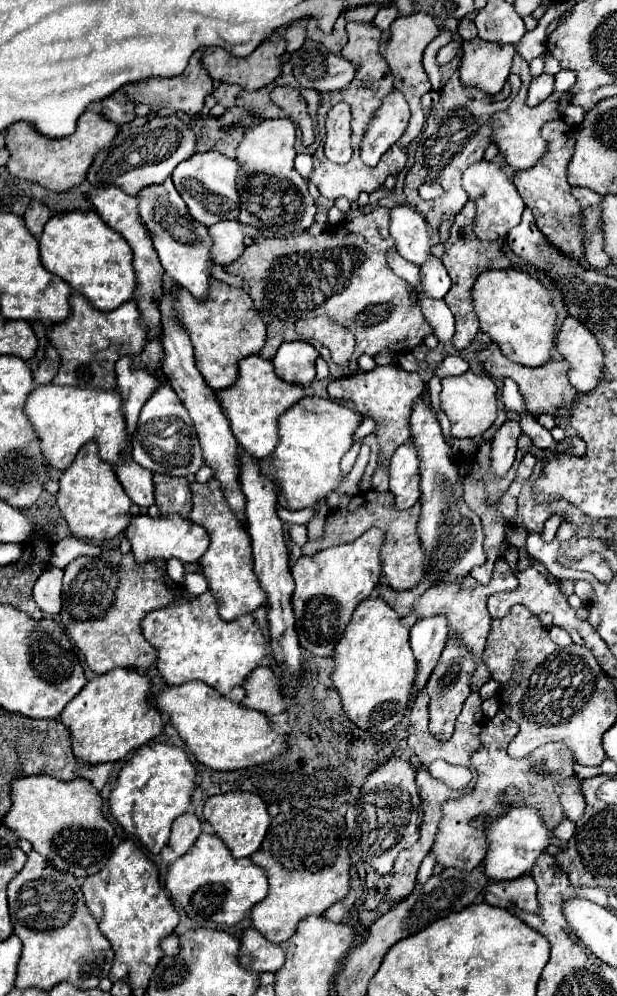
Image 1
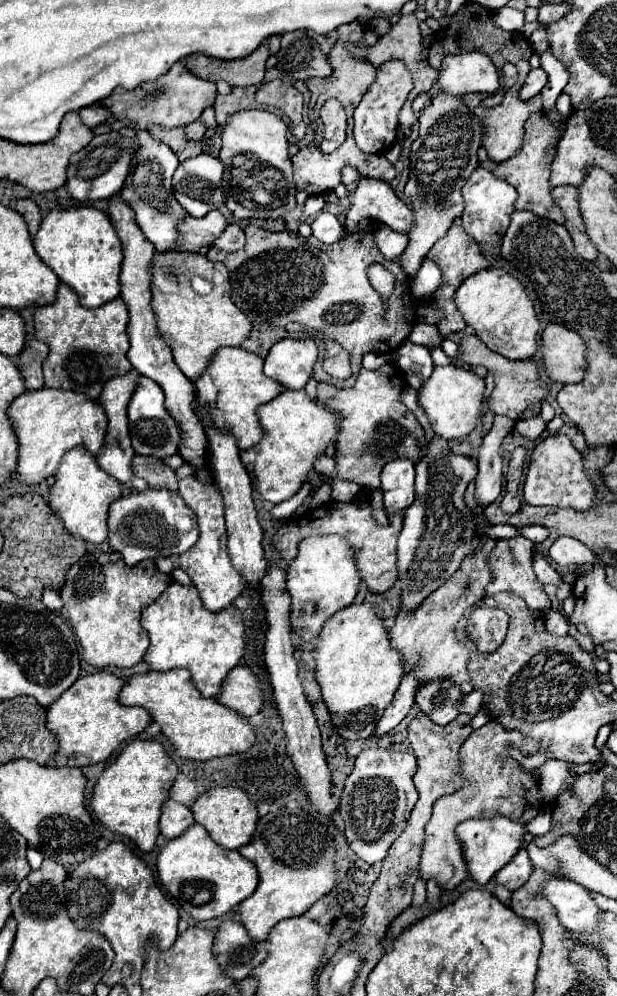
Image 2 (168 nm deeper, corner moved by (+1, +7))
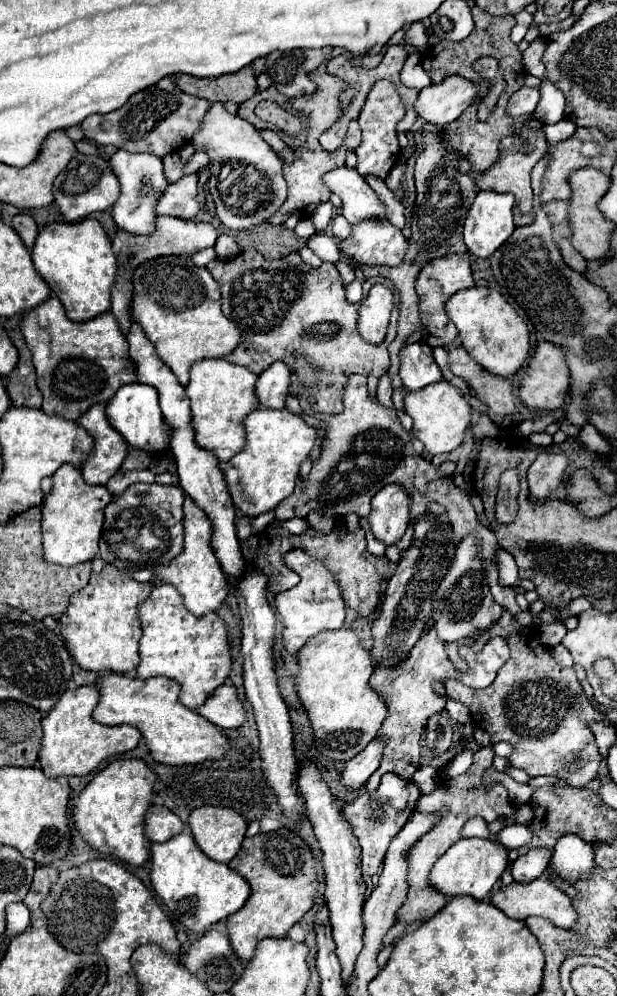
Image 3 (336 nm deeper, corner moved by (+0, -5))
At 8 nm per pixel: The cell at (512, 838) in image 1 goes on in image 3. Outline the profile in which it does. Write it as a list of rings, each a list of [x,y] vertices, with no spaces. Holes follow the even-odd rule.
[[[463,838],[455,842],[451,850],[437,860],[437,864],[431,870],[429,884],[445,896],[467,894],[477,900],[485,900],[505,868],[507,868],[507,850],[501,844],[485,838]]]

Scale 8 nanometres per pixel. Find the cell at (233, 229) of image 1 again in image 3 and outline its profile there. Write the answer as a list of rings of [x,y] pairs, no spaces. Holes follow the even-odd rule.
[[[157,216],[157,226],[155,232],[151,236],[137,236],[137,234],[125,234],[123,230],[117,230],[117,236],[113,240],[113,250],[119,262],[119,270],[115,276],[115,284],[111,288],[111,312],[117,318],[119,328],[123,330],[123,336],[129,334],[131,330],[131,316],[129,316],[129,308],[131,308],[131,274],[133,268],[145,260],[157,258],[157,256],[191,256],[197,250],[203,248],[211,248],[215,246],[217,240],[217,228],[213,224],[203,224],[203,222],[187,222],[187,220],[179,220],[179,218],[171,218],[171,216]]]

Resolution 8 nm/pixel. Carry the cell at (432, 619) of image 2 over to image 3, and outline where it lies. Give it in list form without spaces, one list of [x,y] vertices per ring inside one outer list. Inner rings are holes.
[[[429,626],[427,634],[413,646],[413,650],[409,652],[409,658],[401,666],[397,666],[393,670],[379,666],[373,672],[369,686],[373,686],[373,690],[377,690],[377,694],[381,694],[381,698],[385,700],[387,718],[381,726],[381,732],[377,732],[377,738],[383,740],[383,758],[381,758],[381,764],[375,770],[373,778],[369,778],[369,782],[365,786],[367,792],[373,792],[379,786],[379,780],[385,772],[393,772],[405,780],[411,780],[413,772],[419,768],[421,732],[423,732],[427,720],[445,708],[445,698],[439,698],[433,692],[431,684],[433,684],[433,680],[445,682],[447,678],[457,678],[457,672],[455,672],[453,664],[449,662],[443,646],[445,644],[437,638],[433,626]]]

